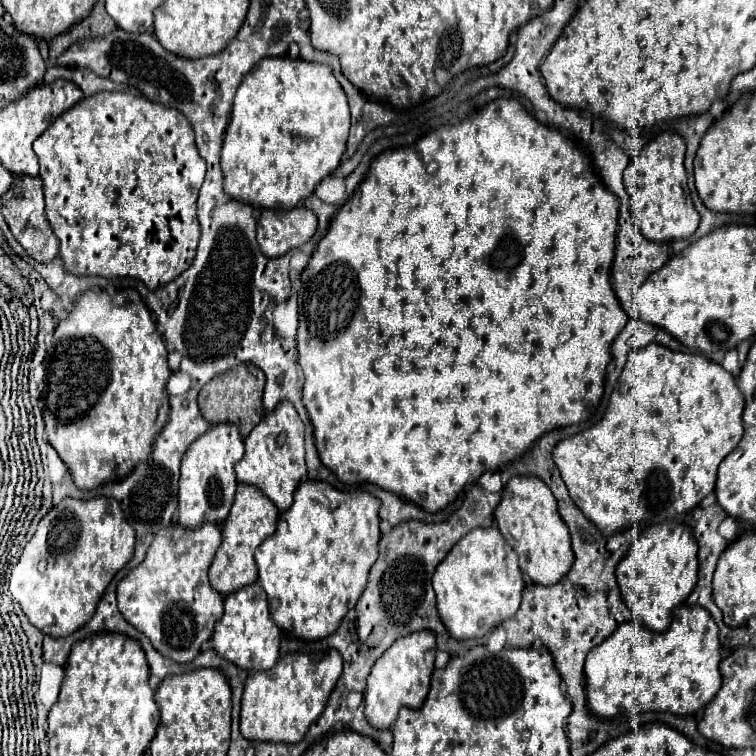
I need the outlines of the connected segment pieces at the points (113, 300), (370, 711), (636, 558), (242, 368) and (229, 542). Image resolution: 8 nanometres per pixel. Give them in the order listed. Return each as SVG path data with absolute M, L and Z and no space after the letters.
M88 290L80 296L74 310L60 320L44 362L40 400L44 404L42 416L48 442L70 468L78 488L92 490L116 476L128 476L136 464L148 460L154 436L164 428L170 412L166 382L172 372L166 356L164 340L136 290L124 290L114 296Z
M422 630L412 636L404 636L396 640L372 666L368 676L368 688L364 692L364 716L368 724L378 730L388 730L402 706L420 708L426 700L430 688L430 676L434 670L434 652L436 652L436 636L434 632Z
M664 522L648 528L616 568L620 594L622 592L634 616L628 622L636 620L656 632L664 632L672 622L672 610L690 596L698 582L696 554L698 544L688 526Z
M238 364L230 368L228 372L212 378L208 384L202 386L198 394L198 406L206 422L210 424L220 424L220 422L230 422L240 428L242 438L246 438L252 428L264 418L264 406L262 406L262 390L264 390L264 372L258 370L254 364Z
M238 484L236 500L232 504L230 516L222 524L222 544L210 566L210 582L218 594L226 596L226 594L238 592L240 588L246 588L248 584L254 584L258 580L254 550L262 544L262 540L266 540L270 534L274 534L276 522L278 522L276 506L258 488Z

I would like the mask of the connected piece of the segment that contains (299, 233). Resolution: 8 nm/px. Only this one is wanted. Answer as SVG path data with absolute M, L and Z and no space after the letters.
M292 208L288 212L262 210L258 220L258 244L264 256L278 258L288 250L302 246L316 232L318 220L308 208Z

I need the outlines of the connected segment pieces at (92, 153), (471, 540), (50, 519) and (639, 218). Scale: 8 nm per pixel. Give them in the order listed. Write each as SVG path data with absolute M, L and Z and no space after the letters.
M98 92L94 96L80 100L68 112L60 114L60 118L52 122L52 126L36 140L34 152L40 160L40 178L44 182L44 196L46 196L46 218L60 242L60 258L68 272L76 276L92 274L92 276L104 276L104 278L130 276L130 278L142 280L150 290L158 290L192 264L198 238L200 238L200 222L196 218L196 200L198 200L200 184L204 182L204 160L196 148L194 130L190 122L184 116L180 116L176 108L168 108L144 96L132 96L126 92Z
M496 526L490 528L474 528L464 538L460 538L454 548L448 552L448 556L438 564L434 572L434 592L436 592L436 608L440 614L442 624L446 626L448 634L456 640L468 640L468 638L482 638L492 628L500 626L504 620L512 618L520 606L522 590L524 590L524 578L518 568L518 556L508 546L504 536Z
M112 498L92 500L62 500L38 524L36 534L26 544L18 564L10 572L10 594L20 604L26 618L44 634L66 638L82 628L96 612L96 606L118 570L122 570L134 556L134 528L126 522L120 504Z
M662 132L650 144L646 144L626 168L626 192L630 194L628 207L631 217L640 236L652 242L686 240L700 224L700 216L694 210L686 188L684 154L684 138L676 132Z

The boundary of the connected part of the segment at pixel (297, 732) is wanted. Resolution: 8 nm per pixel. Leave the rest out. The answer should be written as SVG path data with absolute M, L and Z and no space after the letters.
M328 650L320 660L308 654L286 654L270 670L252 672L242 694L240 732L246 740L298 744L310 724L324 712L326 702L342 674L342 658L336 650Z

